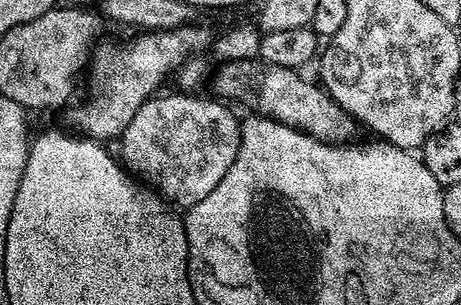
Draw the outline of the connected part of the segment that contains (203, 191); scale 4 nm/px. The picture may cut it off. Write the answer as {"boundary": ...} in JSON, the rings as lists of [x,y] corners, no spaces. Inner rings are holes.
{"boundary":[[[196,94],[164,95],[148,100],[130,122],[122,137],[122,164],[161,200],[187,210],[198,206],[202,198],[210,198],[218,190],[218,182],[230,174],[230,166],[238,158],[242,124],[236,121],[233,109],[219,99],[199,100]]]}

